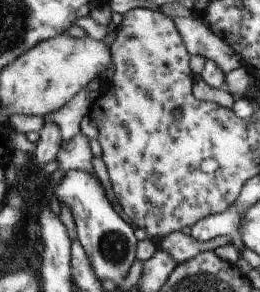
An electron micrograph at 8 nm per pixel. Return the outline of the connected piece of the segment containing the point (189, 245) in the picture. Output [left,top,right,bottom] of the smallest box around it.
[155,231,229,264]

